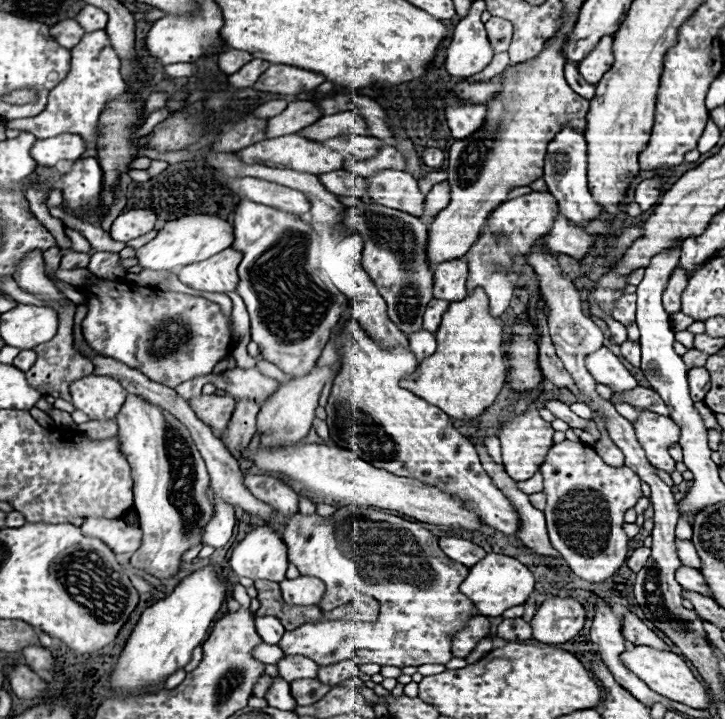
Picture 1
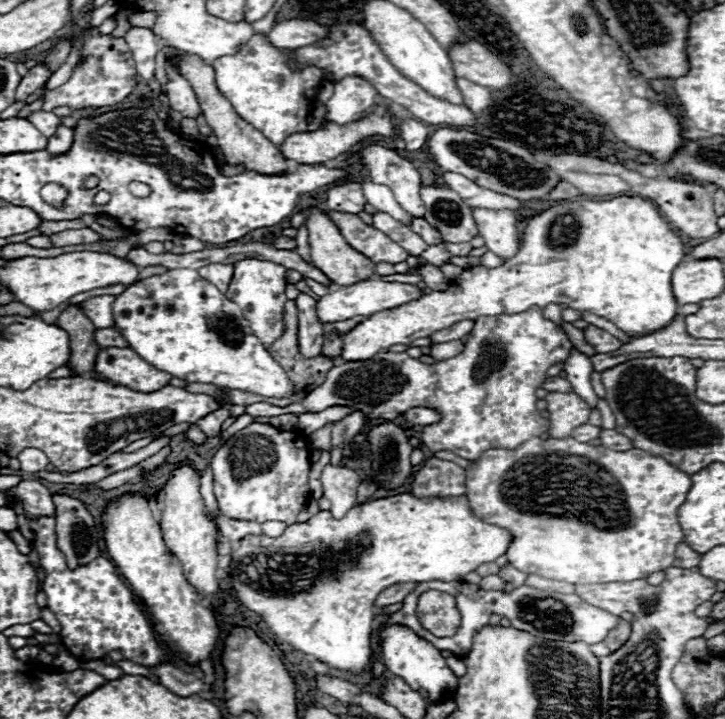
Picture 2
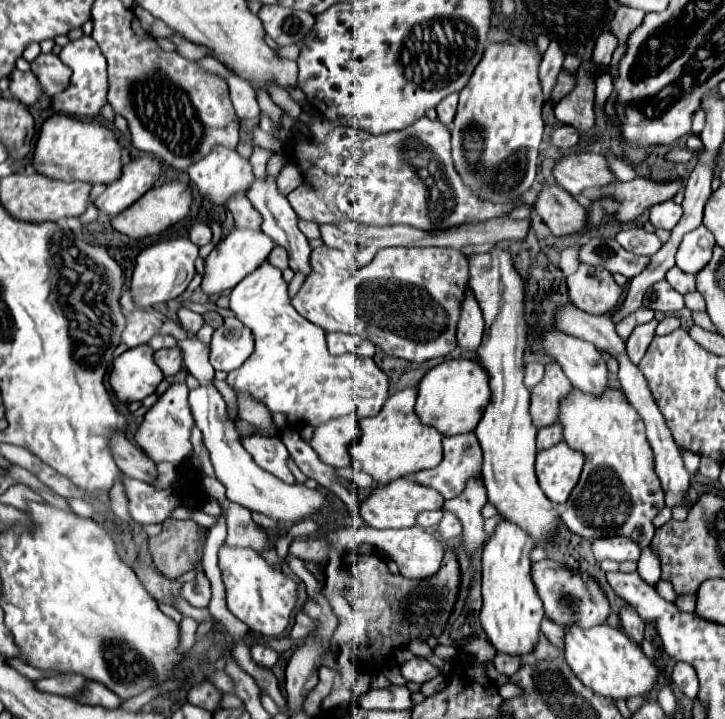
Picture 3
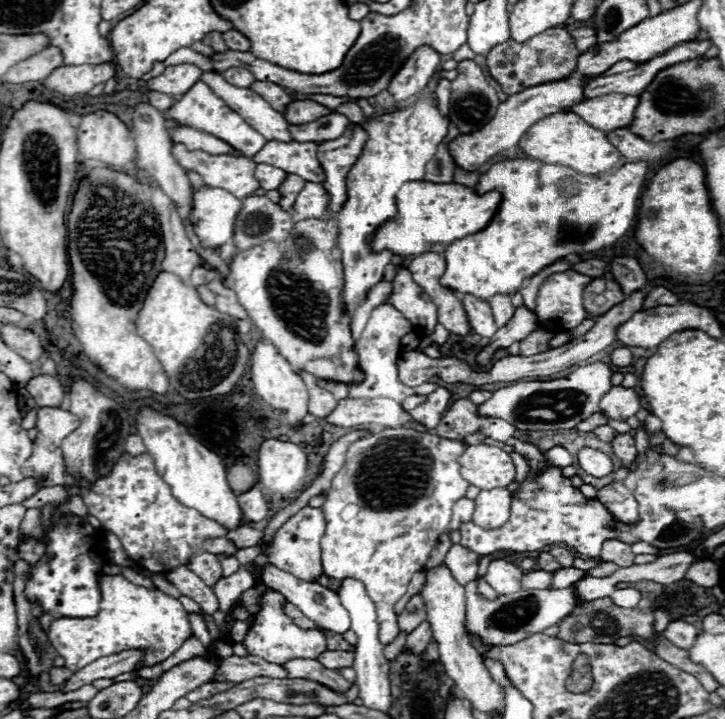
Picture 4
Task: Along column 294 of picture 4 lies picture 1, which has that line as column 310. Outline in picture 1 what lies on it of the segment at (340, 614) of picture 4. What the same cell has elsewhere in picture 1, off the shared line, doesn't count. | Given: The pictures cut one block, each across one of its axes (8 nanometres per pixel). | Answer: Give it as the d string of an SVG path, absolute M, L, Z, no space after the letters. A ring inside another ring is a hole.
M298 576L296 580L284 580L280 582L280 590L286 604L292 606L318 606L326 586L318 578Z

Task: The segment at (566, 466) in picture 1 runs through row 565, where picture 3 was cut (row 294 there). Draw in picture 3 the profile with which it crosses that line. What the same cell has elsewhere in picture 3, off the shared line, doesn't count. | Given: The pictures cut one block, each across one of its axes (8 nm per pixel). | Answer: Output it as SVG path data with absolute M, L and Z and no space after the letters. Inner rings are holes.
M580 264L574 274L566 278L568 300L586 314L604 316L620 302L624 288L618 286L608 270L602 266Z

